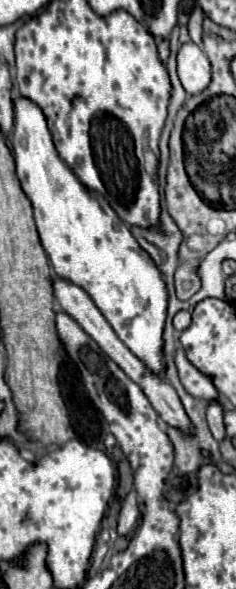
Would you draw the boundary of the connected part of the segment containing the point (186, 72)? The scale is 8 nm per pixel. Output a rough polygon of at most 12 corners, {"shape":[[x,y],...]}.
{"shape":[[194,42],[178,52],[178,76],[190,96],[210,84],[208,56]]}

